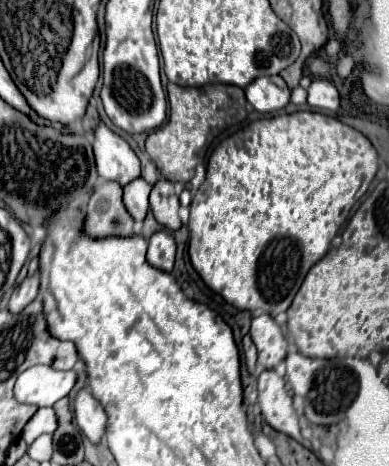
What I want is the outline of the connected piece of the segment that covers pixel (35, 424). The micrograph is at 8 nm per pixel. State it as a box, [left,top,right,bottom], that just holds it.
[21,408,57,444]

